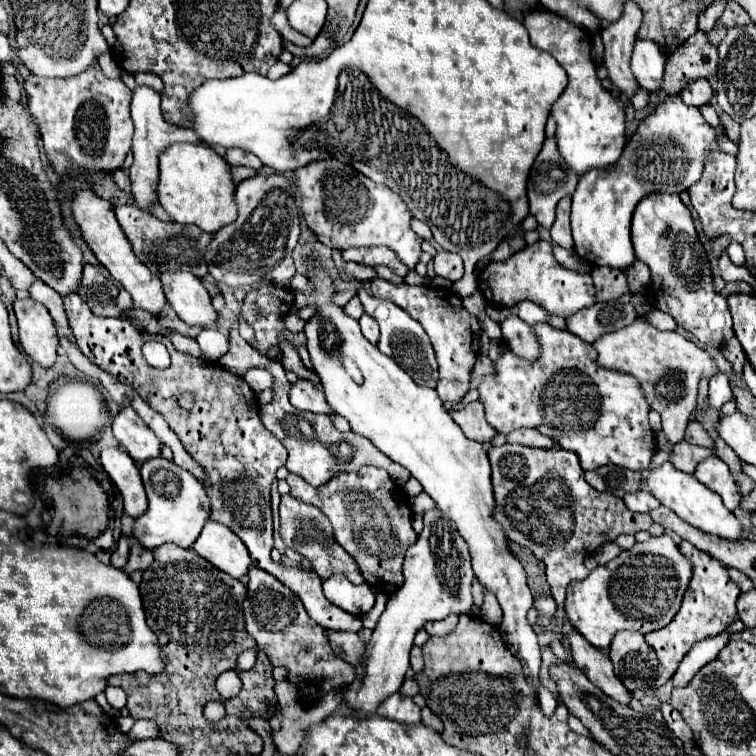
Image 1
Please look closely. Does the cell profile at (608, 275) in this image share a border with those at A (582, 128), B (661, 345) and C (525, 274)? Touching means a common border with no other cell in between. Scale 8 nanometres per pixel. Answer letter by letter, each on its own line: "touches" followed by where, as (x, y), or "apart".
A: apart
B: apart
C: touches (594, 286)

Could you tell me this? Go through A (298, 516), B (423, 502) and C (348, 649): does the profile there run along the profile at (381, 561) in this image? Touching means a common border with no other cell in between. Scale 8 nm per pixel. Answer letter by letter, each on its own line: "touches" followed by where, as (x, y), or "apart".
A: touches (332, 532)
B: touches (410, 506)
C: apart

